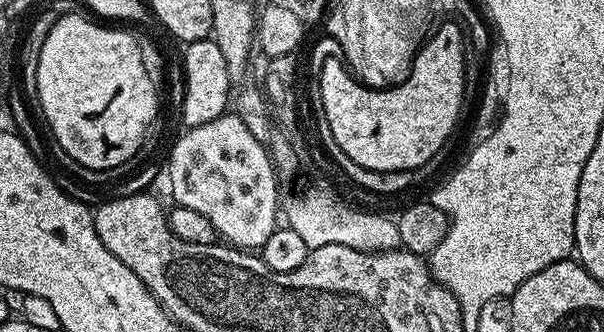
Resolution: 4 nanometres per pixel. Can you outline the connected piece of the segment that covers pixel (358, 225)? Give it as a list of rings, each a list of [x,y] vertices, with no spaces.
[[[309,189],[303,196],[286,196],[282,200],[281,209],[287,219],[286,226],[299,234],[309,251],[327,245],[353,247],[354,250],[364,250],[367,253],[382,253],[400,248],[399,225],[396,220],[349,207],[317,189]]]

